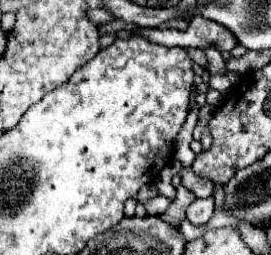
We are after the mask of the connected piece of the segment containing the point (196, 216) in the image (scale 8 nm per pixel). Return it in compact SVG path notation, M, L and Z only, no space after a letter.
M209 197L209 199L195 199L187 207L187 219L195 227L207 225L209 219L211 219L211 215L213 215L213 197Z

